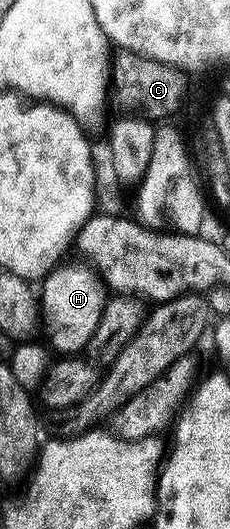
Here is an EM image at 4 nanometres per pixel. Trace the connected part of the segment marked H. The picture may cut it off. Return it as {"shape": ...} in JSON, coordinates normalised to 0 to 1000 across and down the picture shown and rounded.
{"shape":[[[291,499],[243,501],[178,531],[178,607],[196,629],[204,622],[217,658],[235,665],[243,660],[257,671],[326,671],[391,654],[404,626],[422,626],[422,611],[439,611],[448,582],[474,567],[470,541],[391,499]]]}

